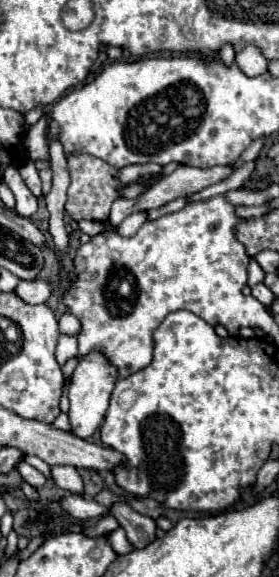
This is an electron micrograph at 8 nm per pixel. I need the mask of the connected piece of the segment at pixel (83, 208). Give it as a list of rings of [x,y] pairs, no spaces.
[[[81,154],[81,156],[69,156],[69,172],[71,172],[71,186],[67,192],[67,204],[65,210],[73,220],[99,220],[105,222],[111,210],[111,204],[115,202],[115,198],[119,198],[121,194],[117,192],[117,188],[121,186],[121,182],[117,180],[117,170],[111,168],[107,162]]]

